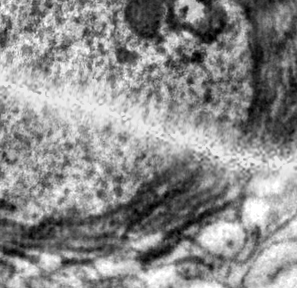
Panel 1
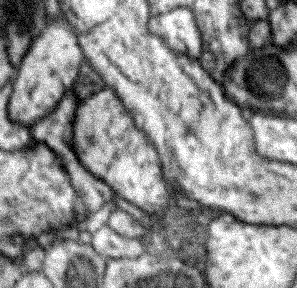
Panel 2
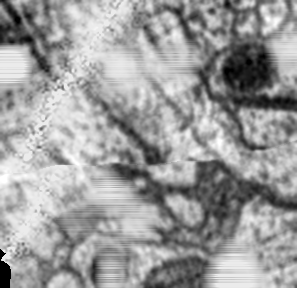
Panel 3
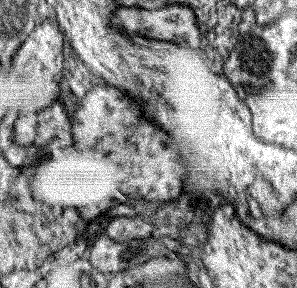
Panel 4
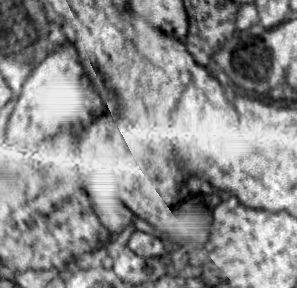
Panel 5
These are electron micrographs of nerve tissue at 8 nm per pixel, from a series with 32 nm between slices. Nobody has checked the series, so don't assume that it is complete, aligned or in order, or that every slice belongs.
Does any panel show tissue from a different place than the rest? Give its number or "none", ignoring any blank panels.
1

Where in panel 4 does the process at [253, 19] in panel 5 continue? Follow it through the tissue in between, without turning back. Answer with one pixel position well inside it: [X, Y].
[247, 20]

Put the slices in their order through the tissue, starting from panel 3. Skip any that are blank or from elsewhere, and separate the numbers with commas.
3, 2, 5, 4

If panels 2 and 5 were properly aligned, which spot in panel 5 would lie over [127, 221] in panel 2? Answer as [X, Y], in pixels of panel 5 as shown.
[149, 242]

